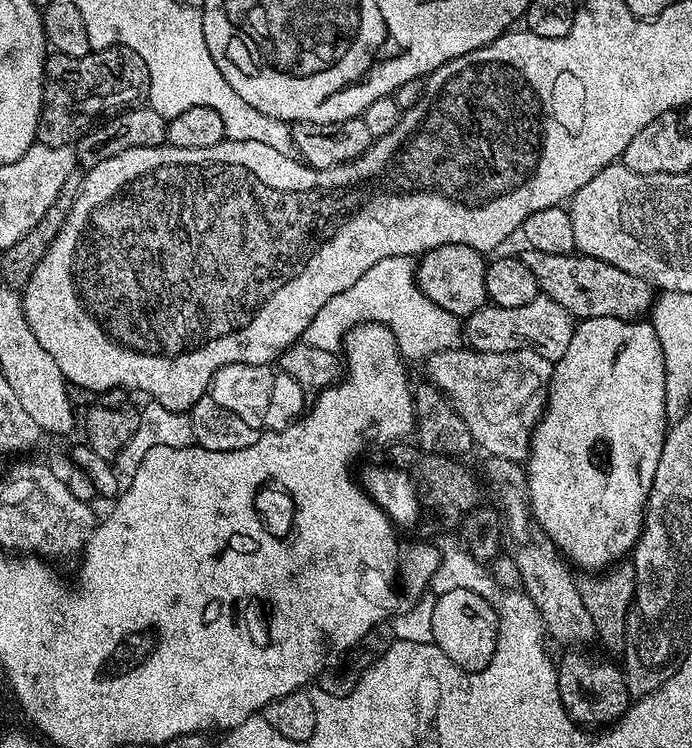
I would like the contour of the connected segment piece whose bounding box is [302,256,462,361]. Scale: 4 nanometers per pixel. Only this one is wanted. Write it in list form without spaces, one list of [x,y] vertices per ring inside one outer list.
[[[411,256],[382,258],[382,262],[370,266],[350,290],[334,294],[334,298],[314,314],[314,322],[306,326],[302,340],[310,346],[318,346],[318,350],[339,353],[346,333],[356,324],[369,322],[389,328],[396,339],[396,349],[409,361],[423,361],[436,352],[457,347],[462,340],[461,317],[450,314],[450,310],[442,310],[442,306],[422,294],[416,285],[416,264]]]

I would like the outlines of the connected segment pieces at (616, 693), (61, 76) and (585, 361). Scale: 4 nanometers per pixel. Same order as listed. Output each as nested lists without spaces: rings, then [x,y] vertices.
[[[568,650],[556,664],[558,694],[566,714],[576,724],[589,730],[600,730],[609,724],[616,723],[628,709],[630,697],[624,681],[624,670],[619,663],[611,664],[608,660],[591,660],[583,656],[583,651]]]
[[[113,46],[87,52],[84,56],[67,56],[53,51],[44,62],[44,101],[36,127],[37,141],[63,148],[75,145],[101,118],[139,105],[148,95],[149,82],[146,62],[142,62],[140,55],[129,48]]]
[[[613,316],[579,321],[572,329],[570,346],[566,346],[566,354],[562,354],[562,358],[555,361],[552,381],[548,384],[548,402],[544,405],[544,415],[540,417],[539,424],[532,431],[532,444],[528,447],[526,461],[532,519],[548,535],[557,553],[564,560],[571,562],[577,569],[580,567],[592,568],[588,570],[607,570],[617,562],[623,561],[636,547],[640,528],[644,525],[644,509],[648,507],[654,470],[658,470],[658,458],[662,458],[664,435],[669,427],[666,410],[666,366],[662,346],[652,323],[644,318],[619,320]]]

